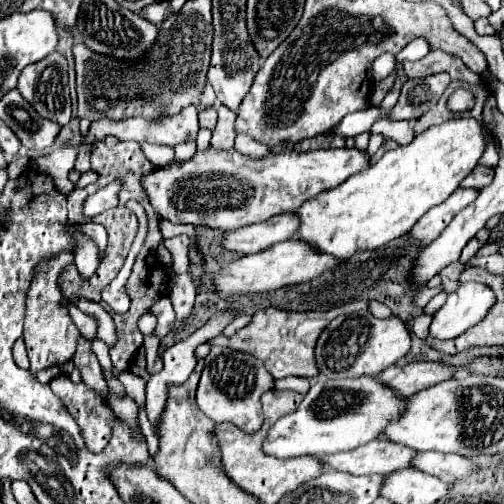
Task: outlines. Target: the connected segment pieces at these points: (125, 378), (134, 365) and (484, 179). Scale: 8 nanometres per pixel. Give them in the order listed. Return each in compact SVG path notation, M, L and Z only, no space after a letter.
M112 368L112 374L120 380L124 390L136 400L136 404L144 406L144 402L146 402L146 394L144 394L146 382L142 378L138 378L138 376L134 376L134 374L128 374L128 372L122 372L122 370L116 372L116 368Z
M141 347L135 353L132 361L129 364L129 370L132 373L144 378L147 382L149 381L151 376L146 366L146 354L144 347Z
M476 166L476 168L474 168L474 170L460 182L460 186L462 186L462 188L483 188L492 182L494 174L494 168Z

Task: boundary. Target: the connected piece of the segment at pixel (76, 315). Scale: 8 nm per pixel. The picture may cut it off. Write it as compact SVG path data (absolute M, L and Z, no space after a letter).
M70 304L70 306L68 306L68 312L70 312L70 316L72 316L72 320L74 320L74 324L78 326L78 330L80 330L80 334L82 334L82 336L86 336L86 338L96 338L98 320L96 320L94 316L80 312L74 304Z

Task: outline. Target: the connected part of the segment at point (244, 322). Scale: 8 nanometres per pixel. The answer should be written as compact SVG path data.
M243 314L237 316L229 325L225 327L223 334L226 336L232 336L237 331L247 326L250 323L250 321L251 321L250 315Z

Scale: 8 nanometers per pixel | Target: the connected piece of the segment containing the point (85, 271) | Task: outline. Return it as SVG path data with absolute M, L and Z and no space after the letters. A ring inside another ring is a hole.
M72 224L66 226L66 232L68 232L68 236L72 236L76 240L74 264L76 264L78 272L80 272L80 276L82 278L90 278L96 272L98 264L100 264L100 250L98 250L98 246L94 244L94 240L82 236Z

